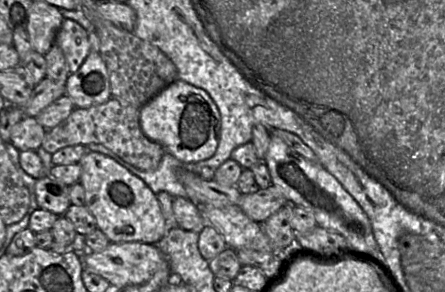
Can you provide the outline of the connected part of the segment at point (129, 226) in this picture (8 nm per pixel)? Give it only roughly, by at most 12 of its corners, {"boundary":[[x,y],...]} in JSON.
{"boundary":[[114,159],[79,162],[85,205],[114,243],[166,233],[156,194]]}

